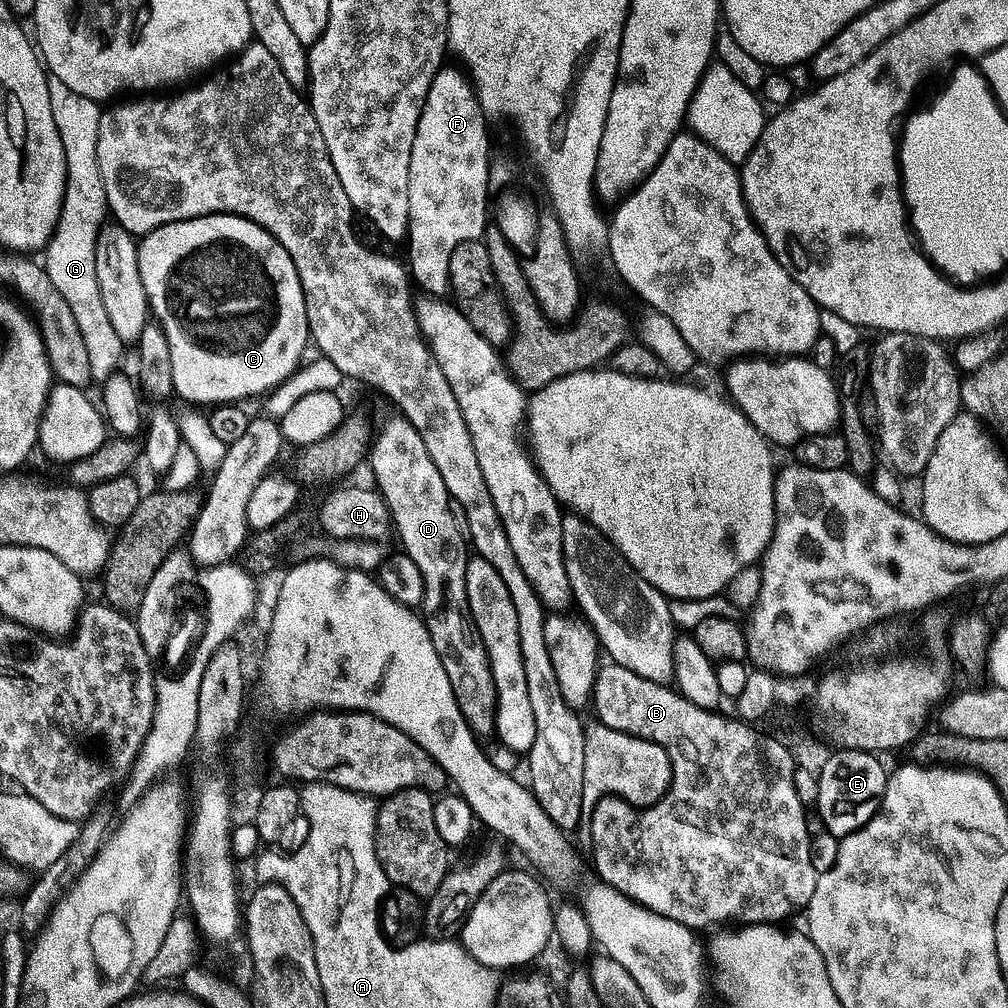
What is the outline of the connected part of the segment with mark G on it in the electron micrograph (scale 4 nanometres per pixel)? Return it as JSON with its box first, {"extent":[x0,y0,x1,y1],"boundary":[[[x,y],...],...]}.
{"extent":[42,75,126,384],"boundary":[[[49,75],[50,110],[54,110],[54,126],[58,126],[58,134],[62,138],[62,150],[66,150],[66,194],[60,221],[48,242],[46,257],[42,264],[47,268],[54,286],[70,306],[74,319],[78,322],[82,338],[90,359],[92,379],[103,384],[117,373],[126,345],[119,340],[110,317],[106,314],[105,303],[102,302],[102,291],[98,282],[98,242],[101,229],[105,227],[110,216],[106,190],[102,182],[102,170],[98,166],[98,130],[102,126],[104,112],[95,100],[82,98],[74,94],[66,82],[58,82],[58,78]]]}

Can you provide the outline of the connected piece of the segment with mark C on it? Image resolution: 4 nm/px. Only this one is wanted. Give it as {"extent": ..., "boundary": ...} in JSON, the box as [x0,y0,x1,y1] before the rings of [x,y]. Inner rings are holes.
{"extent":[139,216,310,406],"boundary":[[[203,216],[197,220],[187,220],[181,224],[167,224],[165,228],[160,228],[156,232],[150,233],[150,235],[143,237],[142,243],[139,245],[140,254],[140,268],[142,283],[146,290],[146,298],[148,299],[149,306],[151,308],[151,315],[155,317],[158,323],[162,326],[162,330],[166,334],[166,342],[170,342],[170,358],[174,362],[174,386],[176,387],[175,395],[181,396],[184,400],[192,406],[200,406],[196,404],[212,404],[211,406],[221,405],[235,405],[237,402],[244,402],[247,396],[260,396],[260,398],[267,397],[269,394],[276,391],[276,389],[287,382],[298,369],[301,367],[302,361],[300,359],[304,356],[304,351],[310,348],[310,333],[308,330],[308,315],[306,314],[306,298],[304,297],[304,291],[302,290],[302,282],[298,278],[298,270],[294,266],[294,262],[290,258],[290,254],[286,254],[284,249],[272,235],[269,234],[262,226],[258,226],[254,222],[245,220],[242,216]]]}

